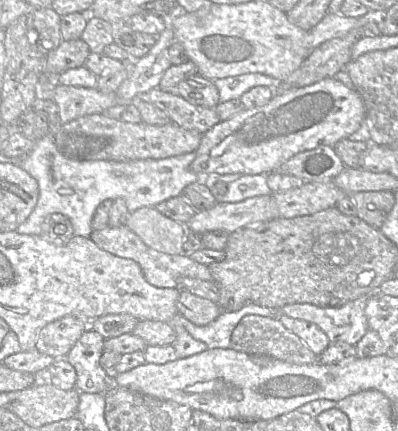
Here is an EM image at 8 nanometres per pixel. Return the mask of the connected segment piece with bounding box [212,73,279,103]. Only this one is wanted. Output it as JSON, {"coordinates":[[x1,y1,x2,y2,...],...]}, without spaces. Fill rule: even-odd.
{"coordinates":[[246,73,212,80,219,92,219,102,240,99,243,93,255,86,277,89,278,81,262,73]]}

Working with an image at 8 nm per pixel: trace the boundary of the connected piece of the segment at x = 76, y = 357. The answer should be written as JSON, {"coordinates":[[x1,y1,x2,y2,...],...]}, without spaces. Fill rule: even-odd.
{"coordinates":[[88,328,67,354,76,371,75,388,79,392,104,394,111,386,111,373,100,365,104,342,99,333]]}

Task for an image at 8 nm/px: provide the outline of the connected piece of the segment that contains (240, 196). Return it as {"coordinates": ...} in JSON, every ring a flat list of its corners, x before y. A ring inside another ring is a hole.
{"coordinates":[[242,175,228,185,227,193,218,195,213,186,210,190,215,197,216,203,235,203,245,199,271,194,267,184,267,175]]}

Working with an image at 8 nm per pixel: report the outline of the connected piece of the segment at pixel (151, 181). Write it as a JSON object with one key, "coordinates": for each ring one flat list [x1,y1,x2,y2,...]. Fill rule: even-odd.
{"coordinates":[[48,121,48,124,49,124,48,133,40,140,34,141,35,145,34,145,33,150,27,156,25,156,21,162,21,168,23,170,25,170,28,174,30,174,37,181,38,186,39,186,39,197,38,197,37,204,36,204,35,208,33,209,33,211,31,212,31,214,29,215,29,217,21,225,18,226,16,231,20,234,41,236,42,235,41,224,42,224,44,218,47,215,52,214,52,213,60,213,60,214,65,215,70,220,70,222,73,226,75,236,89,238,91,232,93,231,91,224,92,224,92,219,93,219,94,213,95,213,97,207,104,200,107,200,107,199,115,200,117,198,122,198,125,200,127,210,129,211,129,213,132,213,132,212,138,210,139,208,155,207,159,203,161,203,169,198,180,196,182,194,183,190,187,186,189,186,192,183,195,183,197,181,202,180,202,178,198,174,196,174,194,171,192,171,192,169,191,169,191,164,196,157,195,152,190,152,190,153,186,153,186,154,172,156,172,157,168,157,168,158,164,158,164,159,144,159,144,160,132,160,132,161,126,161,126,162,115,162,115,161,104,161,104,160,76,161,76,160,67,159,62,154,60,154,58,152,58,150,55,146,55,143,54,143,54,135,57,132,59,126,61,125,60,121],[61,188,71,188,73,190,73,192,70,195,67,195,67,194,60,195,59,190]]}

